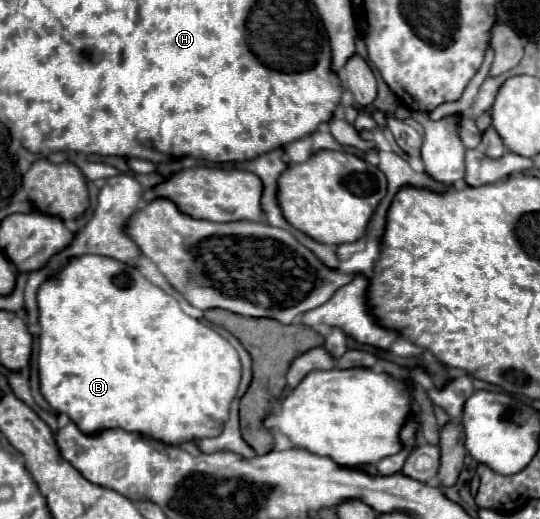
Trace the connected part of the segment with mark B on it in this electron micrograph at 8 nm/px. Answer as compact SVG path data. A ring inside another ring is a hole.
M80 255L72 257L62 269L58 269L54 275L50 275L38 289L38 323L40 323L40 355L38 355L38 371L40 371L40 391L44 399L50 403L52 409L66 413L84 433L96 433L102 429L124 429L148 435L152 439L180 445L190 439L204 439L204 437L216 437L222 431L222 425L228 421L230 401L236 395L238 383L240 383L240 359L236 349L218 335L212 327L204 325L202 321L188 317L178 301L172 295L166 295L162 289L154 287L146 277L138 273L138 269L120 263L110 257L100 255Z

